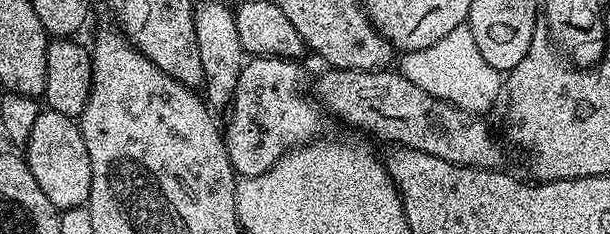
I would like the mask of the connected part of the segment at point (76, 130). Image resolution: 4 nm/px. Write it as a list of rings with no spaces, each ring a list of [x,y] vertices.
[[[50,108],[41,111],[34,122],[34,131],[28,136],[26,160],[34,179],[38,179],[38,187],[42,187],[46,199],[54,203],[57,211],[87,206],[92,186],[90,155],[80,134],[80,126],[73,118],[58,115],[58,111]]]

